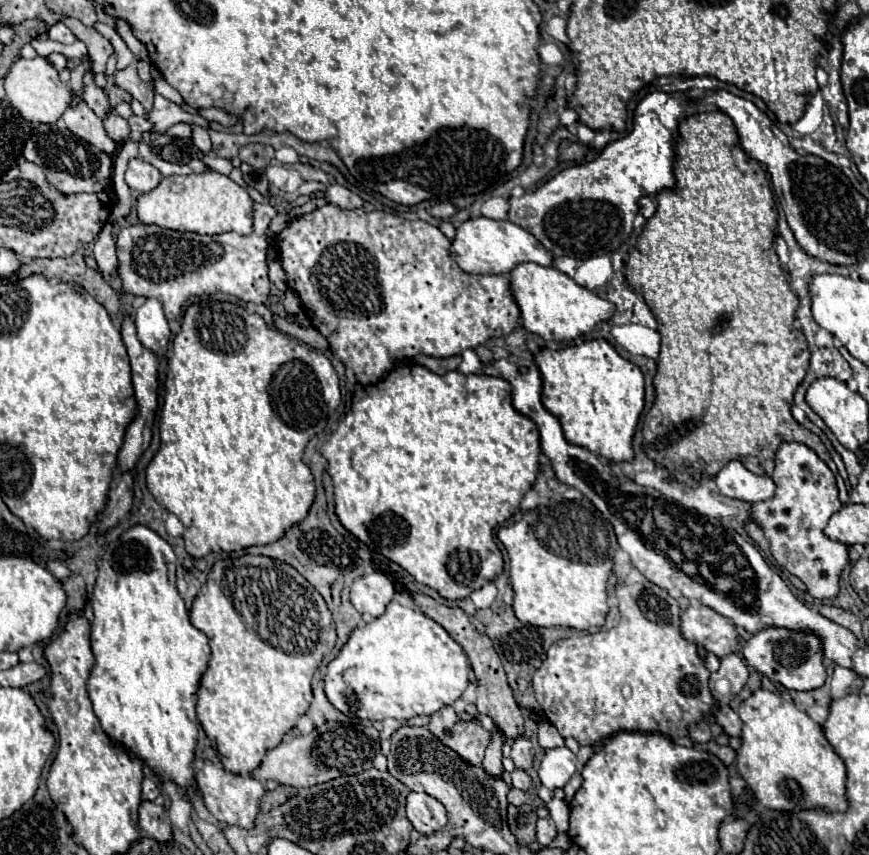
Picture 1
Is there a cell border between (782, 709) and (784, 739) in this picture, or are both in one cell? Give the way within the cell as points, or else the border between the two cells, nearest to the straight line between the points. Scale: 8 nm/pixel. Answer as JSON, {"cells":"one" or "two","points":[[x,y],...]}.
{"cells":"one","points":[[785,725]]}

